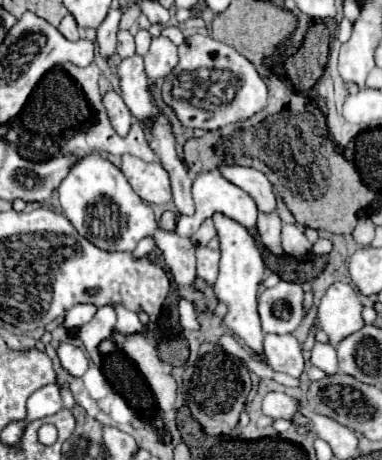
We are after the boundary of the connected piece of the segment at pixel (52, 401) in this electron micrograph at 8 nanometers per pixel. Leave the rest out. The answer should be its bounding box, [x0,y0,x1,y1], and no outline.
[29,383,63,419]

